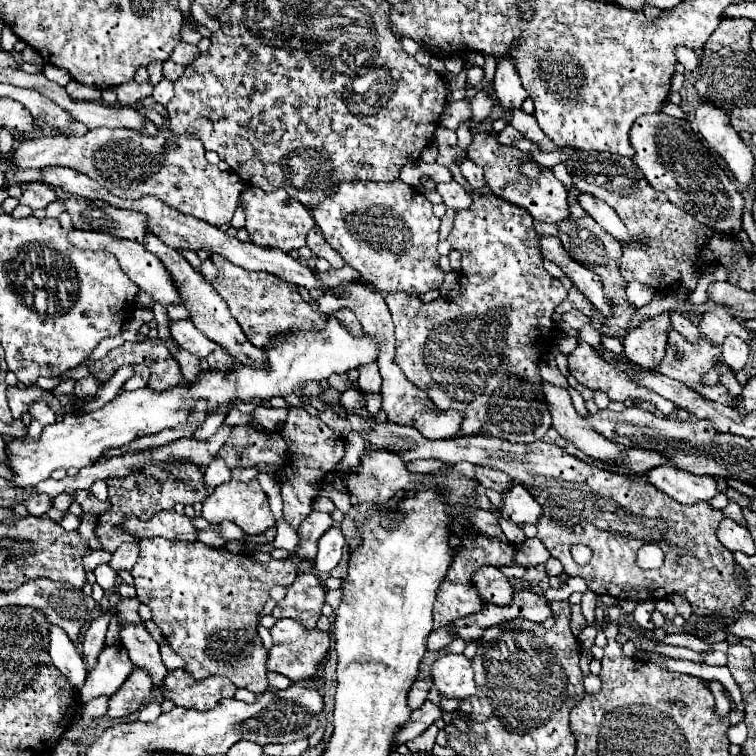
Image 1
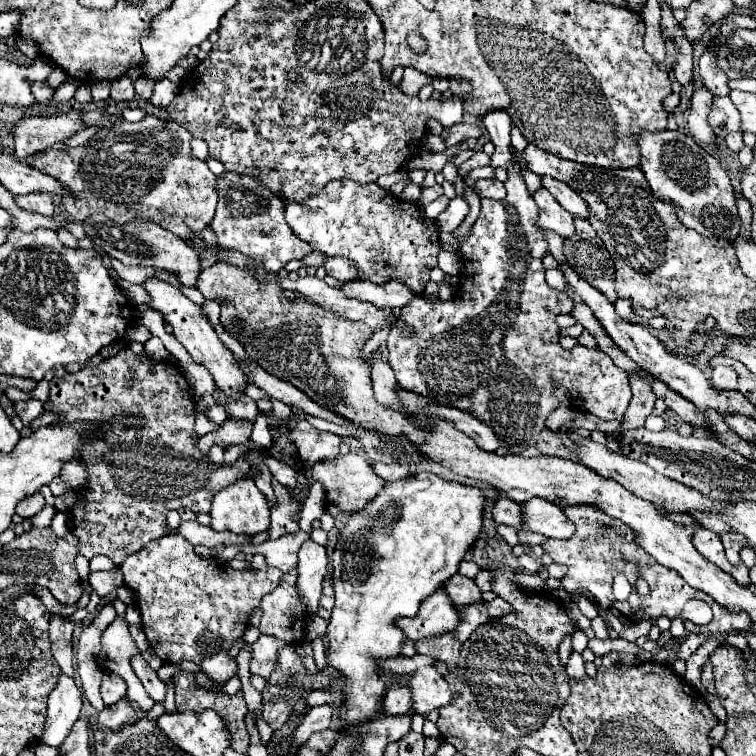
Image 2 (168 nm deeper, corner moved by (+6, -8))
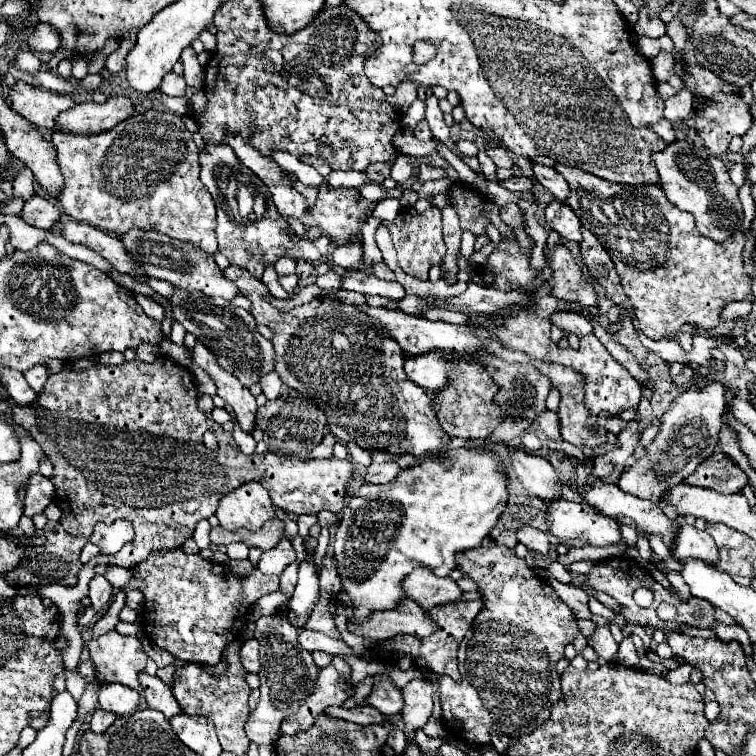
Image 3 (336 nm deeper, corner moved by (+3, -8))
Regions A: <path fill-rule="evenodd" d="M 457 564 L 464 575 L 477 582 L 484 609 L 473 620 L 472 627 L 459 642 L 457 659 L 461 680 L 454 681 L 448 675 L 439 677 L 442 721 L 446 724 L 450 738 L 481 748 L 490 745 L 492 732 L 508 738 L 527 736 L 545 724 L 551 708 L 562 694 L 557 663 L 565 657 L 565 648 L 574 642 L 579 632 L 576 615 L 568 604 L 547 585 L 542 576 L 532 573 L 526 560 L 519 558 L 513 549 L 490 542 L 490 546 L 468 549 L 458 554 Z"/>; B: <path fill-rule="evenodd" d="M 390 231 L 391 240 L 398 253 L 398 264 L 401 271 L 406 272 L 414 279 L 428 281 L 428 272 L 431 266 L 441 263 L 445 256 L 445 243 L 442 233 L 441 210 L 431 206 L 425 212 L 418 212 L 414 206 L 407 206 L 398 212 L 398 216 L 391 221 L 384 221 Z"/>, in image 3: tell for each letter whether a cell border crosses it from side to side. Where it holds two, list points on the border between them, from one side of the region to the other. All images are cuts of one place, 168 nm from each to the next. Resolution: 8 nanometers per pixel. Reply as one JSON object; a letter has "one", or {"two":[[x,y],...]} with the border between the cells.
{"A":"one","B":"one"}

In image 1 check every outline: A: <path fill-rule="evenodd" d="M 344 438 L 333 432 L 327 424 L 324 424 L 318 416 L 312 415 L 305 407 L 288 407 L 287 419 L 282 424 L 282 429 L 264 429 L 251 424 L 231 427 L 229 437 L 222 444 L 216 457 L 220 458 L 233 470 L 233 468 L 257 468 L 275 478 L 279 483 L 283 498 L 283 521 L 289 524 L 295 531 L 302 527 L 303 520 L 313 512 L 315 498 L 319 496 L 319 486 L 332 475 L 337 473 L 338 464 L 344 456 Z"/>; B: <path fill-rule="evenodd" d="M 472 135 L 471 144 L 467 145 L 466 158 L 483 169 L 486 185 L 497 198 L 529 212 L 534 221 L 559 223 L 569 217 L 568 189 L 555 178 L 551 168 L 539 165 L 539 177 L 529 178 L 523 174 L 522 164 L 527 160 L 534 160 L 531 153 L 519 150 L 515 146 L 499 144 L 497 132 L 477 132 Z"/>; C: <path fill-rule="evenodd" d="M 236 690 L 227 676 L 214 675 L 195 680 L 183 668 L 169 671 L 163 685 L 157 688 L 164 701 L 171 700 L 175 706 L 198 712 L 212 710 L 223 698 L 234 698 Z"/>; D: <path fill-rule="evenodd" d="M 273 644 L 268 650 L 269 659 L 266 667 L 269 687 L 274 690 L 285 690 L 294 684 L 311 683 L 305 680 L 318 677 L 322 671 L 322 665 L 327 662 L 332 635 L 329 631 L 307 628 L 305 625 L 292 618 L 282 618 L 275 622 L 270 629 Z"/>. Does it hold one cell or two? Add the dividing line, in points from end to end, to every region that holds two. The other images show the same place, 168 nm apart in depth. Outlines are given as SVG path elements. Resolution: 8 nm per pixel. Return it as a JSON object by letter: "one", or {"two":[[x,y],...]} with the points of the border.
{"A":"one","B":"one","C":"one","D":{"two":[[268,671],[282,673],[295,683]]}}

